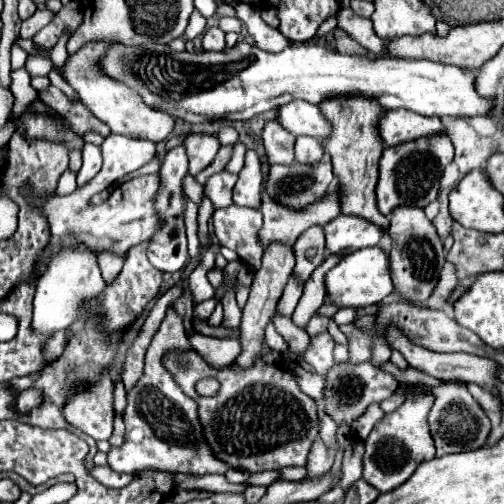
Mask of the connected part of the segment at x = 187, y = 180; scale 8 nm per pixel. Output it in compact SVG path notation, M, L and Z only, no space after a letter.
M189 173L184 178L184 192L194 203L198 206L200 205L203 196L203 186L198 184Z

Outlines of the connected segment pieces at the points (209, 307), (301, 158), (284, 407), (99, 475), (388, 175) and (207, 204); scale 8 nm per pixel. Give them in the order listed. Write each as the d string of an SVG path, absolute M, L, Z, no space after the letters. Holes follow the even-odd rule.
M212 298L212 300L204 300L204 302L200 302L196 308L194 308L194 316L198 316L198 318L210 318L210 314L214 312L214 308L216 308L216 300Z
M300 136L296 138L296 160L300 164L308 164L308 166L316 166L320 164L324 158L324 150L320 140L310 138L310 136Z
M170 350L164 354L162 364L178 382L182 392L198 404L202 434L218 460L226 462L230 468L248 470L252 474L306 464L308 452L320 430L318 406L300 390L298 382L286 368L280 364L266 364L262 358L256 358L248 368L238 364L214 368L196 350L184 352L182 358L174 358ZM180 360L186 362L186 368L182 370ZM204 376L220 380L218 396L202 398L196 394L194 384Z
M95 466L89 473L103 485L115 489L128 485L134 479L133 474L124 473L122 477L122 474L112 471L107 466Z
M432 134L418 142L398 144L396 148L384 148L380 158L380 180L376 186L378 210L388 216L394 206L428 206L438 198L440 178L444 168L452 162L454 148L446 134Z
M204 198L204 200L202 200L202 206L200 206L200 210L198 210L198 237L201 252L204 252L205 245L209 240L208 220L212 218L212 214L214 214L212 202L210 202L208 198Z

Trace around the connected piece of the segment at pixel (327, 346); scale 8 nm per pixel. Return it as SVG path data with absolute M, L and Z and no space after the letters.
M328 332L318 334L316 338L312 338L312 344L308 348L308 352L304 354L304 360L314 366L314 370L325 377L329 369L335 364L332 358L332 350L334 350L336 342L330 338Z

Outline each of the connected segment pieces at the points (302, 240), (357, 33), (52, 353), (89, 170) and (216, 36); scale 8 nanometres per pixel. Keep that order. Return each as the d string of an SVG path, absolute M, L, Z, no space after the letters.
M310 226L298 236L294 244L294 256L296 256L294 276L300 278L300 282L304 284L312 276L312 272L326 260L324 232L320 226Z
M346 8L346 10L338 12L338 26L344 28L352 38L356 38L360 44L364 44L376 56L387 55L386 44L374 34L370 18L362 18L362 16L354 14L350 8Z
M59 330L48 338L44 346L44 356L46 356L46 360L58 358L63 353L64 348L66 348L68 340L70 340L70 338L68 338L68 330Z
M86 144L84 152L82 152L82 168L78 172L78 186L88 184L102 168L102 154L100 154L100 146L94 144Z
M208 28L206 34L204 34L204 38L202 38L204 50L206 52L222 52L222 50L226 50L226 42L222 44L222 40L224 40L222 34L224 32L220 28Z

